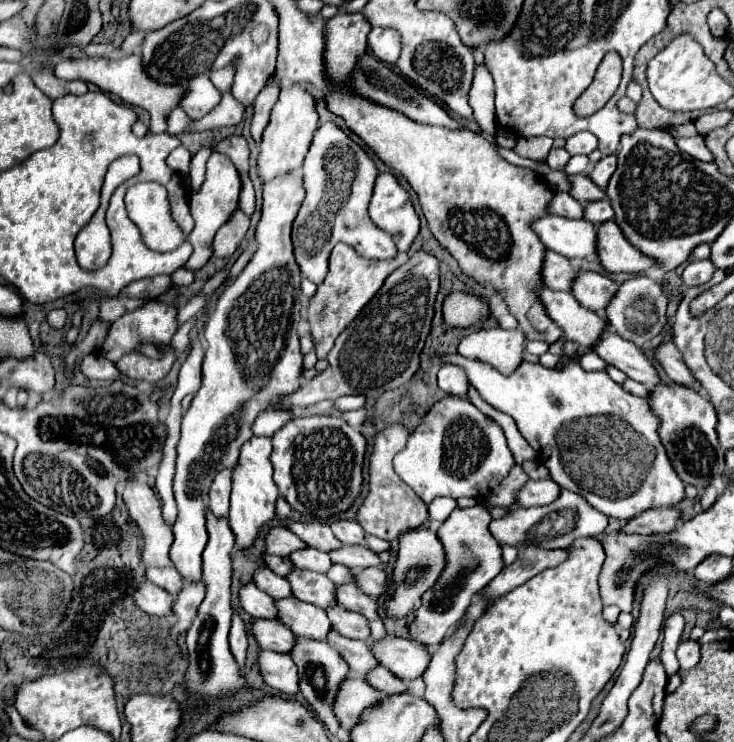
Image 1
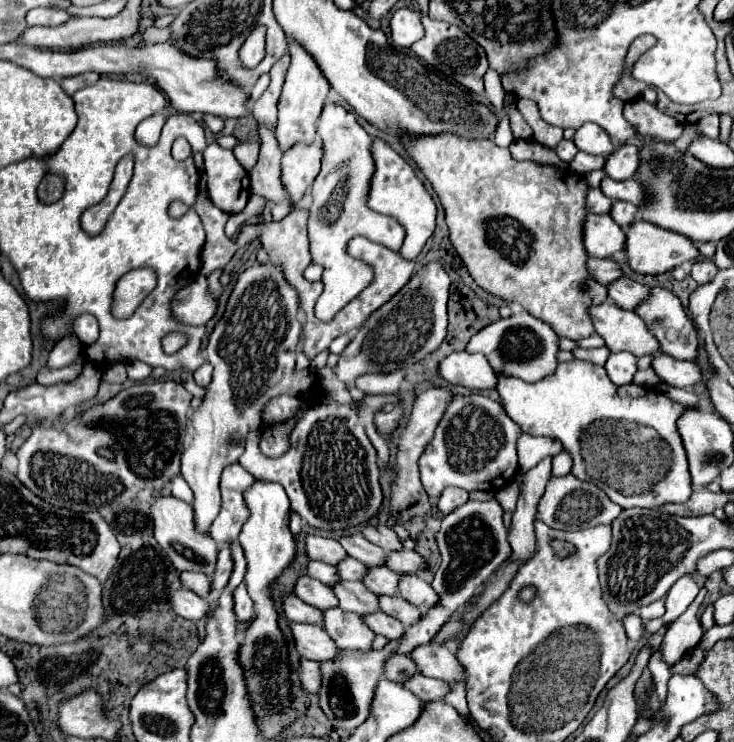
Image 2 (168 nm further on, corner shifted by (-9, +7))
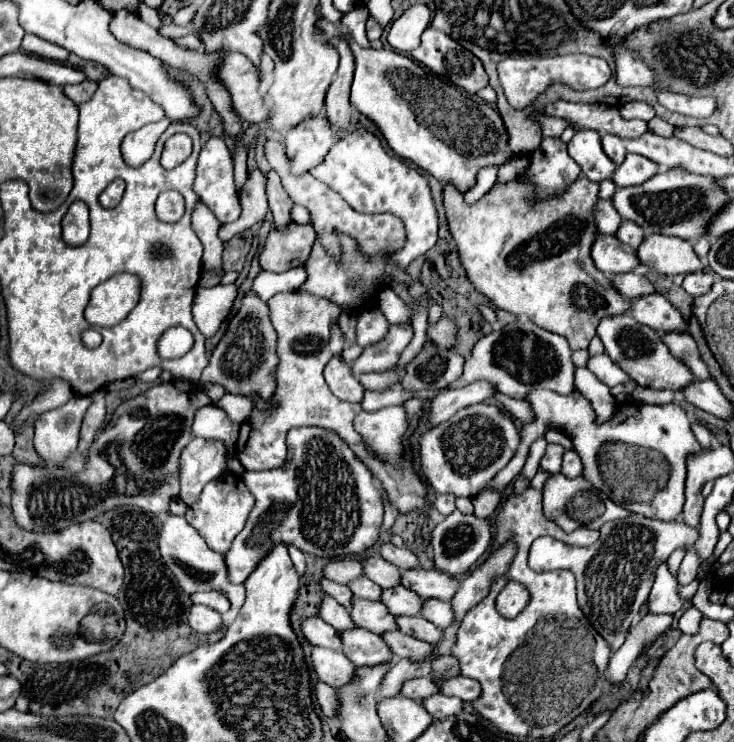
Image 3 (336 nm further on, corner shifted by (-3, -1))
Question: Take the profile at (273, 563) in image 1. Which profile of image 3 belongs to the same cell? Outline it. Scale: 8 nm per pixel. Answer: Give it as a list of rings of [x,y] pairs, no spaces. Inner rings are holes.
[[[320,578],[320,586],[322,586],[324,594],[330,594],[332,598],[336,598],[338,604],[344,604],[344,606],[348,608],[348,604],[350,604],[350,600],[352,600],[352,592],[350,592],[348,586],[336,584],[336,582],[328,580],[328,578]]]

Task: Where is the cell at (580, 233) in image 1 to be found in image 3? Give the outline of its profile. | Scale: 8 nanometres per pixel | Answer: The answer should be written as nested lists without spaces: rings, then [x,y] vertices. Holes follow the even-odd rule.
[[[606,234],[596,236],[592,244],[592,260],[600,272],[608,274],[630,272],[638,264],[636,250],[628,248],[626,244],[620,244],[616,236],[606,236]]]

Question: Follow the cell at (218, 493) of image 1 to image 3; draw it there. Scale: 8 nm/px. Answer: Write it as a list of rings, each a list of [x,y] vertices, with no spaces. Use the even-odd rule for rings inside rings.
[[[224,472],[216,480],[206,484],[204,492],[200,494],[200,500],[194,506],[190,506],[184,516],[190,520],[190,524],[198,530],[198,534],[206,540],[206,544],[212,550],[224,554],[230,548],[236,534],[244,528],[252,508],[254,508],[254,496],[244,488],[240,476],[232,472]]]

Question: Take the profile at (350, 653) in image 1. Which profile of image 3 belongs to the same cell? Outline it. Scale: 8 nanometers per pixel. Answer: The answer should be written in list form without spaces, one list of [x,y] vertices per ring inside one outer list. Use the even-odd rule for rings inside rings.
[[[412,678],[412,680],[406,680],[402,684],[402,690],[400,690],[400,694],[404,694],[406,698],[412,698],[412,700],[424,700],[426,696],[432,696],[436,692],[438,692],[438,688],[432,682],[432,678]]]

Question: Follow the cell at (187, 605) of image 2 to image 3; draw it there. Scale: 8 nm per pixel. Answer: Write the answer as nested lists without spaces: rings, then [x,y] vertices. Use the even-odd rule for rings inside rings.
[[[192,606],[190,608],[190,616],[188,616],[188,624],[194,632],[202,632],[202,634],[210,634],[214,632],[220,624],[222,624],[222,618],[218,612],[214,612],[212,608],[208,606]]]

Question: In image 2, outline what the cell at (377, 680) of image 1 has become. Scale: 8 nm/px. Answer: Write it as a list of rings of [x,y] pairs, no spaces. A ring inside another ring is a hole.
[[[416,674],[412,676],[404,688],[408,688],[410,692],[414,692],[420,700],[424,702],[432,702],[432,700],[442,700],[448,692],[450,692],[450,686],[442,680],[436,680],[436,678],[426,678],[422,674]]]

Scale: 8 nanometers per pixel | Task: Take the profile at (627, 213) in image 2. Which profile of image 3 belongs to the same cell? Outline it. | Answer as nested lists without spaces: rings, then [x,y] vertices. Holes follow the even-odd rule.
[[[624,220],[616,232],[618,240],[626,246],[632,246],[632,248],[638,248],[640,246],[640,240],[644,240],[644,232],[638,224],[630,222],[630,220]]]

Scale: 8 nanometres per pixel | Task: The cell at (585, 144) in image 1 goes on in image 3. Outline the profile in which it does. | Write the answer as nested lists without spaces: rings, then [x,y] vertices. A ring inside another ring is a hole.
[[[576,132],[574,138],[568,142],[568,154],[576,160],[576,164],[582,168],[582,176],[586,176],[588,180],[600,182],[612,178],[616,164],[602,150],[602,140],[598,132]]]

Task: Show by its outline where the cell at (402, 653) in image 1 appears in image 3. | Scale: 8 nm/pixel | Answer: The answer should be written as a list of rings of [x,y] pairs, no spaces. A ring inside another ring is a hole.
[[[456,676],[456,678],[446,678],[436,682],[438,690],[446,696],[456,696],[464,702],[472,702],[476,696],[480,696],[480,684],[472,678],[466,676]]]

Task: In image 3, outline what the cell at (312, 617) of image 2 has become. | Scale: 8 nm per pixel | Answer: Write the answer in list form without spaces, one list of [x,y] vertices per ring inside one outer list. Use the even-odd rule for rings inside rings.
[[[310,616],[310,618],[302,620],[302,634],[312,646],[340,650],[340,638],[338,638],[336,630],[330,624],[326,624],[324,620],[320,620],[318,616]]]

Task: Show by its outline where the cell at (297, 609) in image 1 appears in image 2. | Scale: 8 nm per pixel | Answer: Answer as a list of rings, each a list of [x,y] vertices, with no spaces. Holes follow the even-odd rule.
[[[332,608],[324,612],[324,630],[336,642],[338,648],[350,650],[372,650],[376,634],[364,624],[362,616]]]

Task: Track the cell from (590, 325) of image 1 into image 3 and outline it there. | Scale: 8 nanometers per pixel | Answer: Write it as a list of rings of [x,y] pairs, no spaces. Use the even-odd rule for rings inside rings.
[[[630,314],[604,316],[598,324],[598,336],[600,336],[610,360],[616,366],[620,366],[640,386],[670,388],[676,392],[694,380],[692,372],[680,360],[672,358],[666,344],[662,344],[658,332],[648,326],[638,324]]]

